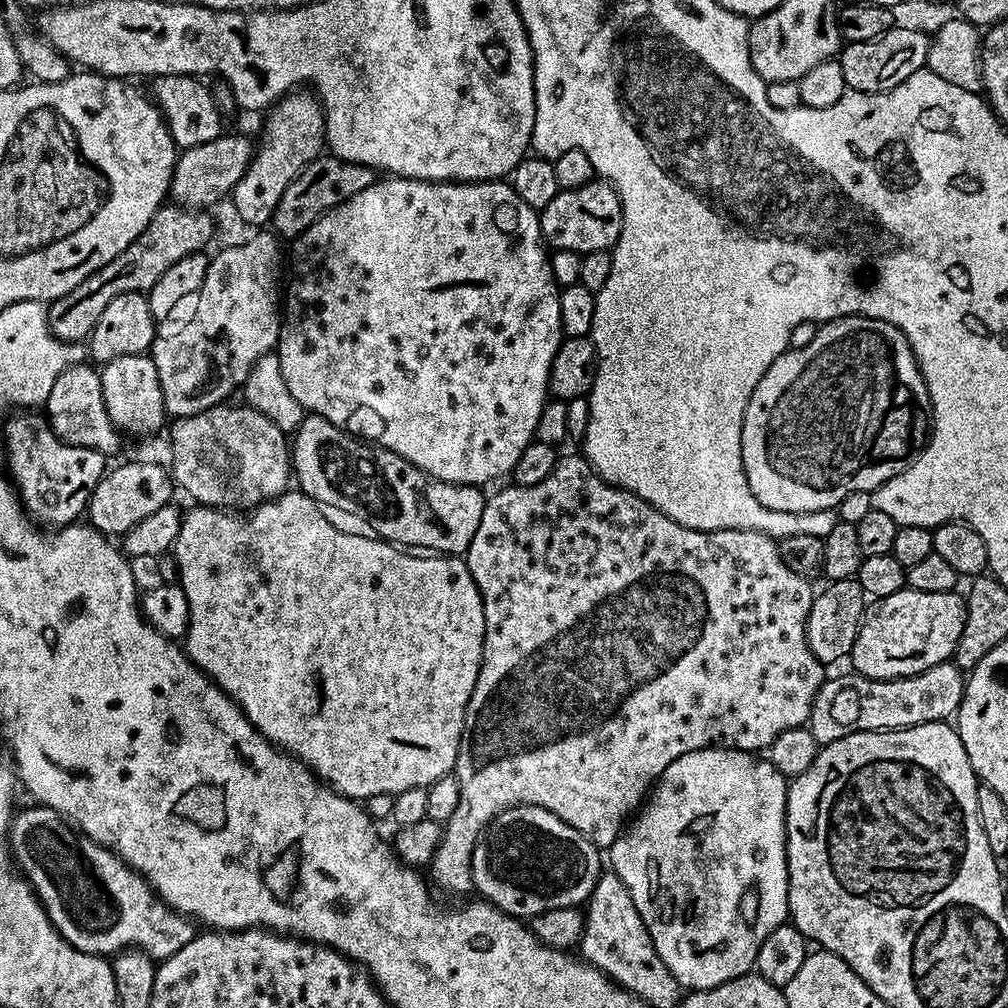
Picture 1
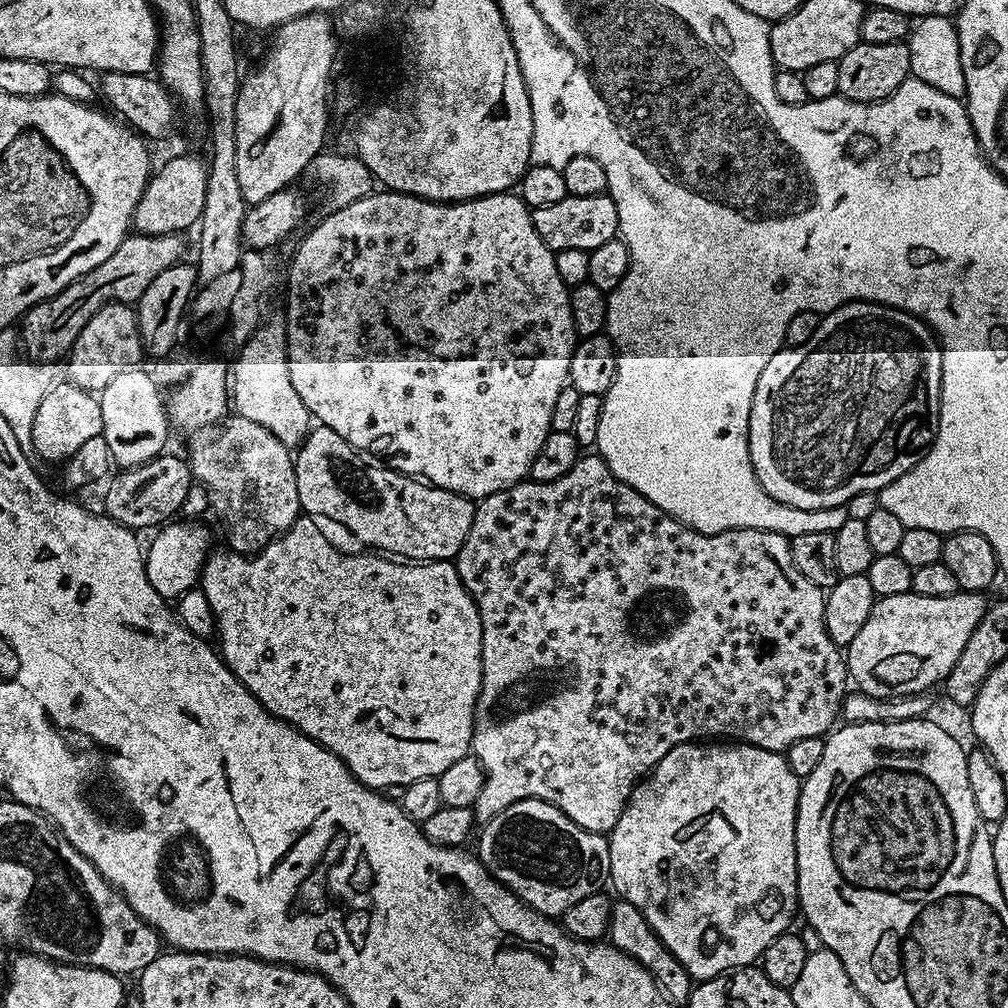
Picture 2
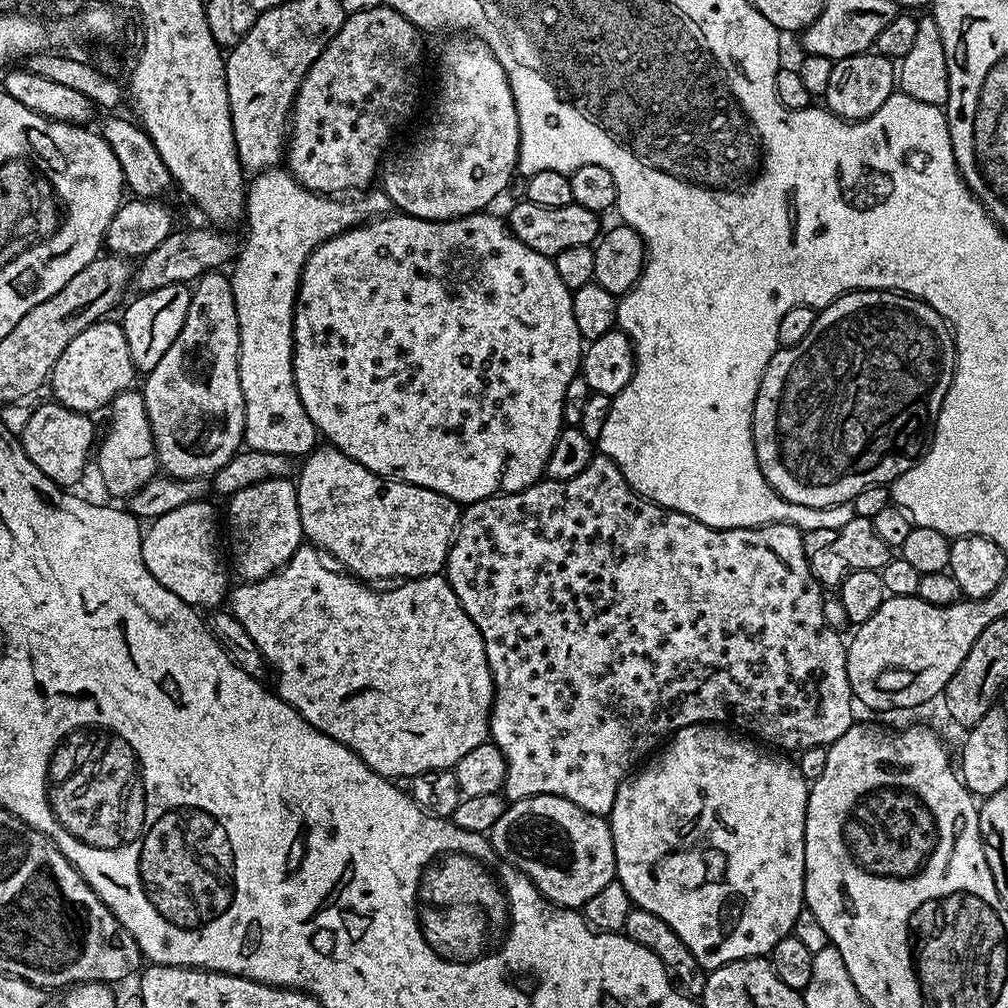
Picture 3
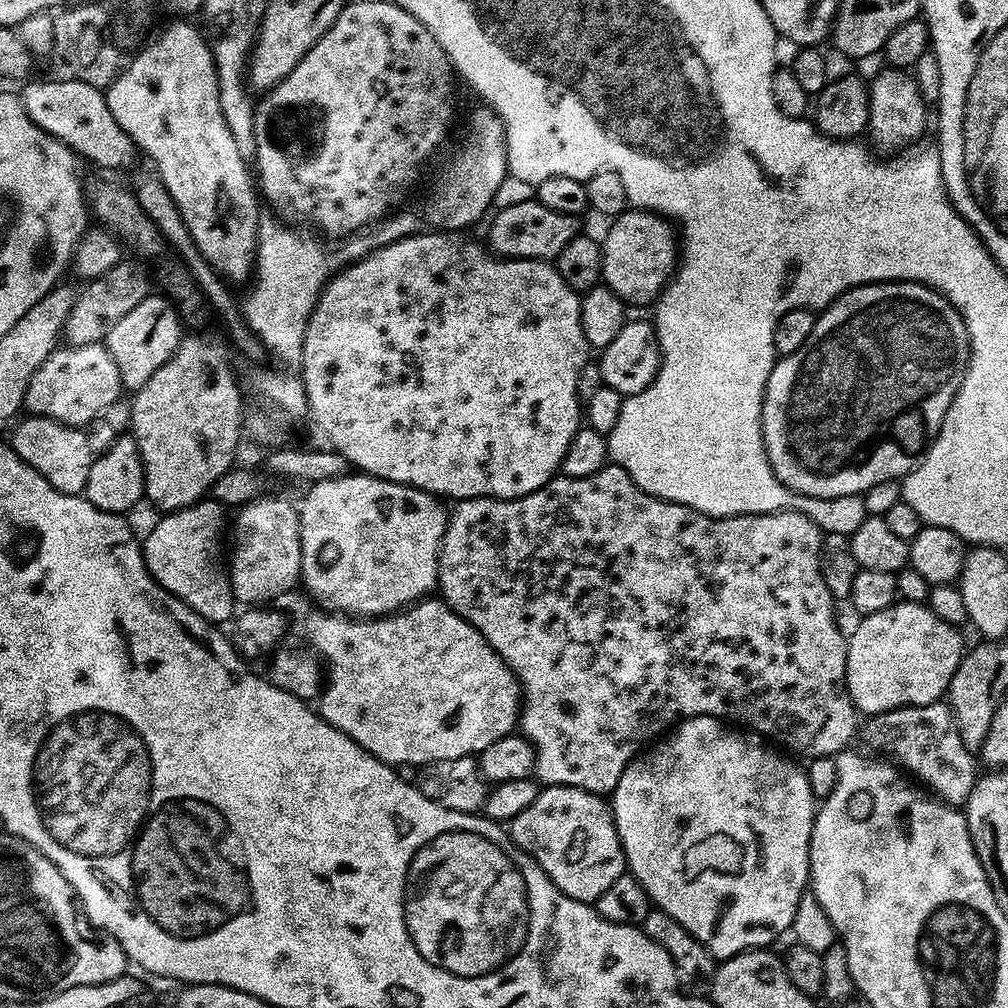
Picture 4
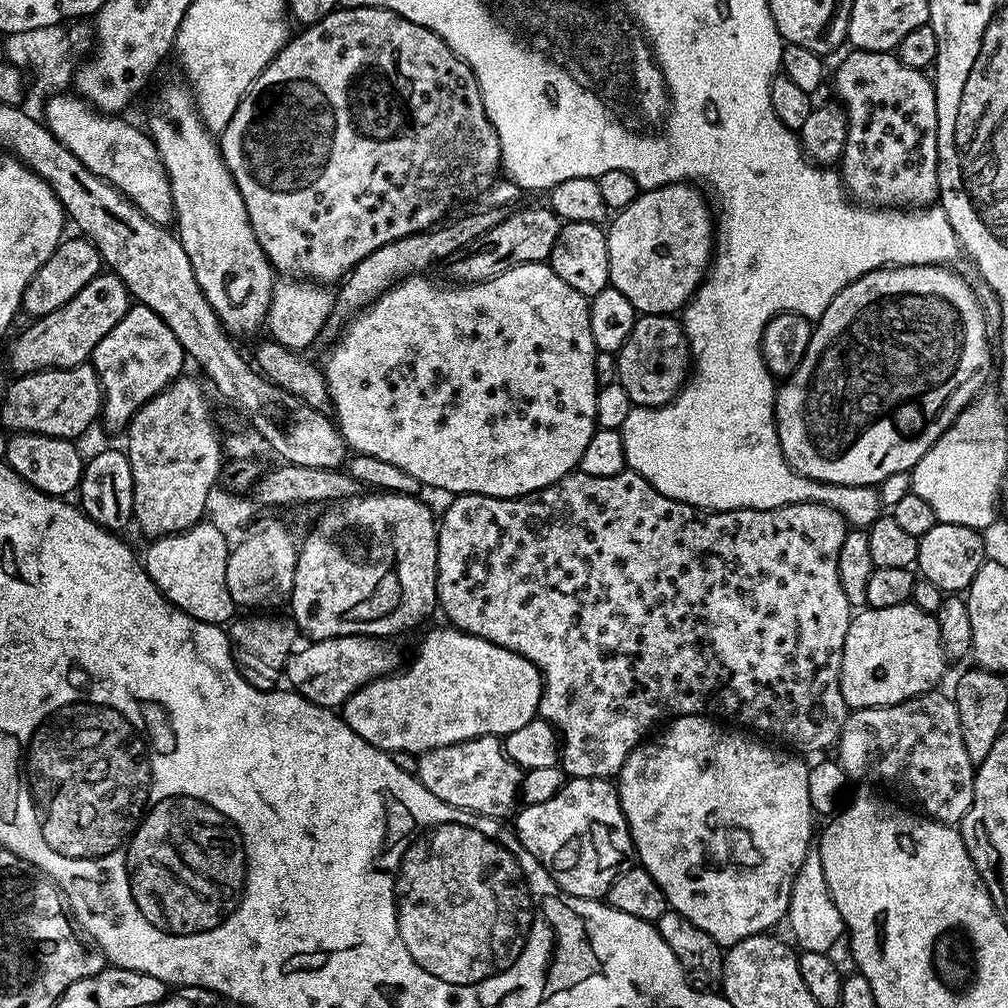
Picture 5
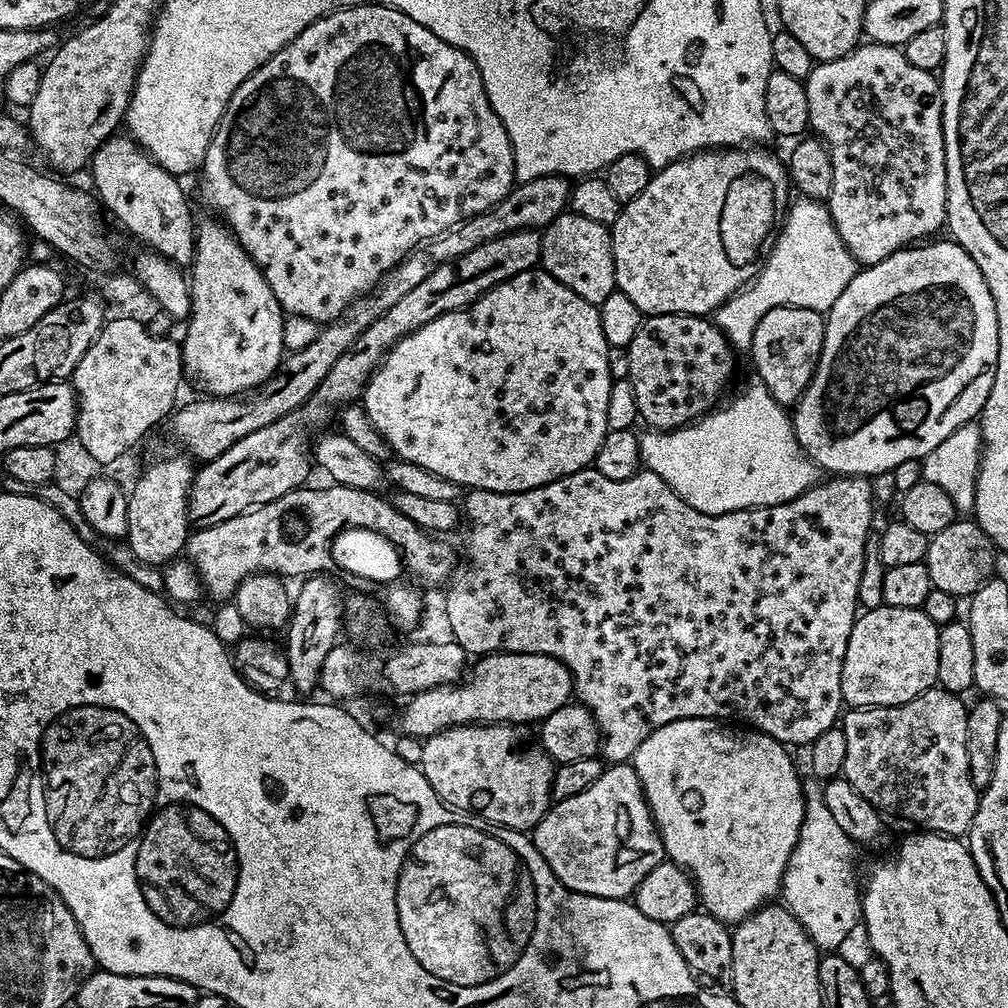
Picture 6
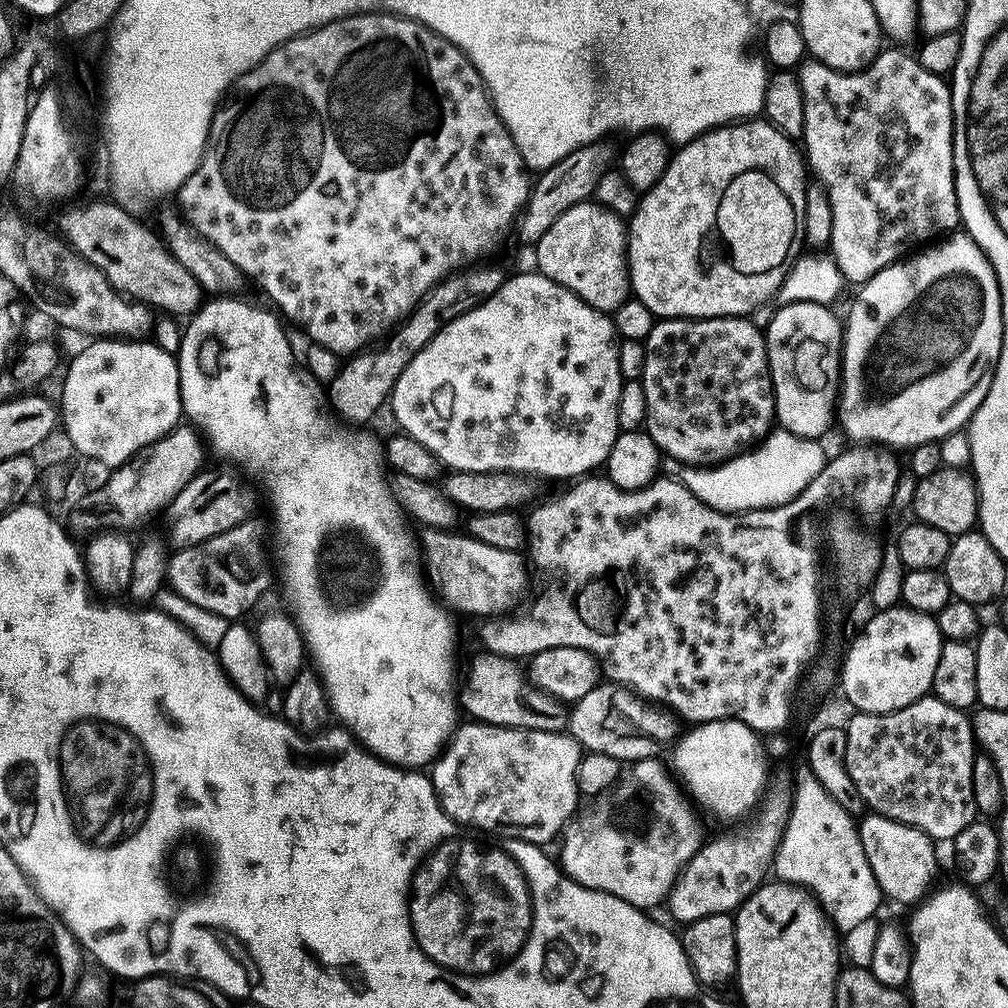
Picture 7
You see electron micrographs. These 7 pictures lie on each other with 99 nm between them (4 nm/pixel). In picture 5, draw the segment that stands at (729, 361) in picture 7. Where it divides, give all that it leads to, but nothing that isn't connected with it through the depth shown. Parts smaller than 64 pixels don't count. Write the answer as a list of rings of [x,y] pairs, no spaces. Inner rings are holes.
[[[641,315],[636,321],[630,338],[622,342],[619,352],[615,353],[615,379],[630,394],[637,408],[662,408],[676,399],[684,385],[690,379],[690,369],[694,357],[688,347],[688,338],[684,335],[684,325],[675,315]]]

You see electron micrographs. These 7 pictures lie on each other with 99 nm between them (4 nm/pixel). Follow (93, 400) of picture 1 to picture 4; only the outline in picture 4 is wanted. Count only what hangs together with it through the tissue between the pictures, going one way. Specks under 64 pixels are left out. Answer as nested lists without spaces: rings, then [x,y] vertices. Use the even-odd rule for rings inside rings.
[[[28,414],[25,417],[24,421],[21,419],[11,429],[13,432],[12,436],[10,435],[10,443],[18,458],[22,458],[34,470],[38,470],[38,474],[42,474],[42,478],[46,478],[46,482],[50,482],[50,486],[54,486],[60,492],[71,496],[81,495],[87,486],[94,459],[90,443],[87,442],[87,431],[84,428],[71,428],[69,424],[59,424],[57,420],[48,416]]]

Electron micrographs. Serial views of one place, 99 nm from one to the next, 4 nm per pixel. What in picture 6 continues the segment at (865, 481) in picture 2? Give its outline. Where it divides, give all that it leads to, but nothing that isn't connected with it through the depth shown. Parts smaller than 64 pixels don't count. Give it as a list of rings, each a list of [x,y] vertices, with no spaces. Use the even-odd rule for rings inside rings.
[[[936,238],[919,246],[905,246],[882,262],[861,267],[846,286],[846,290],[838,294],[834,306],[826,313],[824,345],[820,351],[820,360],[816,364],[816,373],[796,401],[791,418],[792,429],[796,441],[800,443],[800,449],[823,471],[825,468],[828,474],[876,478],[879,472],[891,473],[892,469],[902,466],[902,462],[923,461],[924,457],[929,456],[936,448],[938,436],[932,431],[939,426],[940,419],[948,412],[948,407],[963,394],[967,384],[974,383],[987,368],[989,371],[995,365],[998,358],[998,314],[996,303],[990,294],[990,286],[982,270],[964,247],[951,238],[940,239]]]

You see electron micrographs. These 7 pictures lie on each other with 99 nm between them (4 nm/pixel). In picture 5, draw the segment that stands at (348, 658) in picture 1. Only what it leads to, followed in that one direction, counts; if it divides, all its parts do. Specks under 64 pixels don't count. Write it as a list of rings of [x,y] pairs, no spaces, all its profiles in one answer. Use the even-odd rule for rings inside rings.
[[[451,626],[443,627],[432,628],[421,638],[420,649],[408,669],[405,667],[370,681],[345,701],[342,715],[350,730],[389,754],[419,754],[432,748],[461,744],[479,736],[503,738],[526,726],[526,722],[537,719],[544,680],[534,662],[480,636],[471,636],[469,632]]]

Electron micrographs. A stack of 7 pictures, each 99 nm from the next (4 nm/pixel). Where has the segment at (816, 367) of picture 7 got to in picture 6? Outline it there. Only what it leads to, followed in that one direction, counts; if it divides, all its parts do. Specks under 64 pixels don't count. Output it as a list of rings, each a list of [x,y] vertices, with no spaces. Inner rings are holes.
[[[775,308],[767,312],[758,322],[758,326],[752,335],[752,364],[756,367],[759,383],[766,386],[766,390],[776,401],[785,406],[795,405],[806,386],[812,381],[816,373],[816,364],[820,360],[820,351],[824,345],[824,321],[821,313],[809,308]]]

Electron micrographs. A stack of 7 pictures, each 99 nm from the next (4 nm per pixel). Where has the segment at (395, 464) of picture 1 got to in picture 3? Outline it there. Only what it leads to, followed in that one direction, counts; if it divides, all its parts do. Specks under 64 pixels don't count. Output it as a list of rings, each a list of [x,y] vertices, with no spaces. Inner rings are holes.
[[[331,446],[317,447],[308,453],[303,463],[298,468],[300,480],[295,481],[301,530],[316,552],[324,556],[328,570],[339,572],[352,583],[362,581],[370,585],[391,576],[415,578],[435,576],[445,571],[448,552],[460,526],[462,508],[456,501],[429,488],[407,484],[405,480],[380,476]]]

